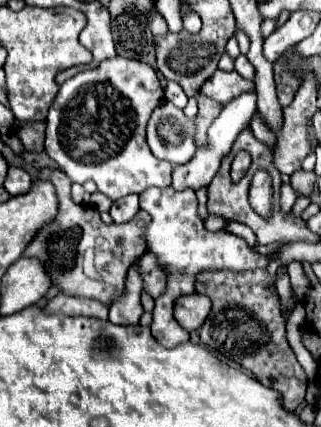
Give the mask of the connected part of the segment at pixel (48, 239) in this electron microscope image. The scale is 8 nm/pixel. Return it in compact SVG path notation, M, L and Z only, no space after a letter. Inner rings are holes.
M42 168L36 180L48 180L54 184L58 194L58 214L50 224L36 232L32 242L26 246L24 256L40 260L52 284L58 286L60 292L78 298L94 298L110 306L126 290L126 274L132 266L132 260L146 252L142 232L150 222L150 214L140 210L130 222L104 224L96 208L80 206L70 198L72 182L60 170Z

